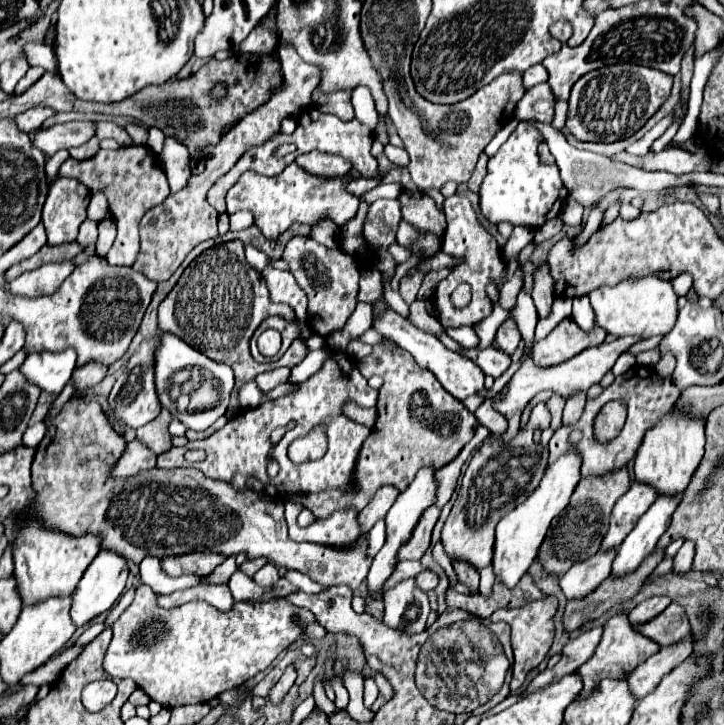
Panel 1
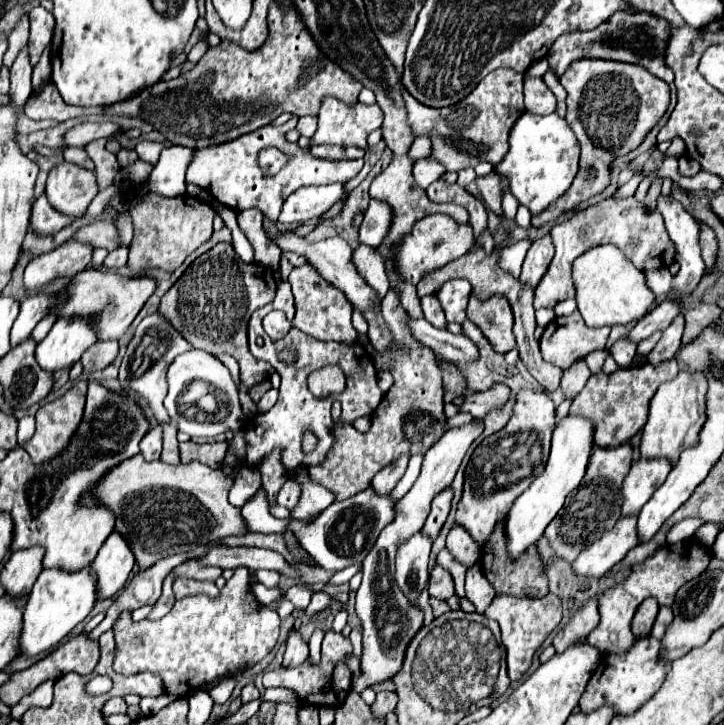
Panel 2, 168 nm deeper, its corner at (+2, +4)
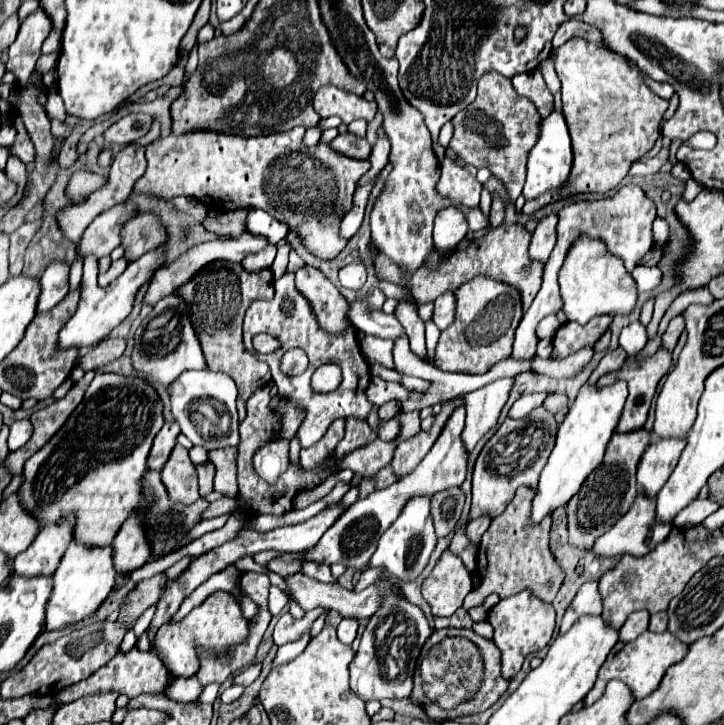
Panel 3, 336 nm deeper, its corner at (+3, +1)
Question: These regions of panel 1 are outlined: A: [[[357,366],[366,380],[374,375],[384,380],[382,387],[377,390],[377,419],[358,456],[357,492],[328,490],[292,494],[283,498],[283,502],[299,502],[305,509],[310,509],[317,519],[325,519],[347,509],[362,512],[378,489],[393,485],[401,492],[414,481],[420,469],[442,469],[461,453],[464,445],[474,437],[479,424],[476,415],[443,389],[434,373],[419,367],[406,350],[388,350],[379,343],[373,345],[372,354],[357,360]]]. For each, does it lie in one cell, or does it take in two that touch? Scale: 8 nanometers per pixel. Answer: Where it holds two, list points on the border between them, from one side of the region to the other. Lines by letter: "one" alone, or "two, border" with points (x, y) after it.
A: one

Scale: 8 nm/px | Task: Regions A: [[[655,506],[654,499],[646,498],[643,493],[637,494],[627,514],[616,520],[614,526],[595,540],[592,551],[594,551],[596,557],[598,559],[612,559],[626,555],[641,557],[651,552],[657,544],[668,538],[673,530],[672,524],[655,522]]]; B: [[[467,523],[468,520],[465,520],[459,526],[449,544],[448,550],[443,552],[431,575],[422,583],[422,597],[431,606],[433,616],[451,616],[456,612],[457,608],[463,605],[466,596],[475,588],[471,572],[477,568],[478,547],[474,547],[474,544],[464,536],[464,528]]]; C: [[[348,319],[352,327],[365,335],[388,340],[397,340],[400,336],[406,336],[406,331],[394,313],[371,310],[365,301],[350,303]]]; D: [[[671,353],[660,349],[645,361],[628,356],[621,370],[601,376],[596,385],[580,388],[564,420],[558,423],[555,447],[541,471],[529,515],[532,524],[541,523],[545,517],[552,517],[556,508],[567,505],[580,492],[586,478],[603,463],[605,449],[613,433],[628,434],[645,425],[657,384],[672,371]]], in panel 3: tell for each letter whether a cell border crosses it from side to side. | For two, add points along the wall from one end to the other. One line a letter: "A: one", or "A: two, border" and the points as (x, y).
A: one
B: two, border (447, 550), (453, 552), (470, 572)
C: one
D: two, border (595, 386), (610, 385), (618, 379), (622, 379), (627, 385), (627, 396), (614, 432)

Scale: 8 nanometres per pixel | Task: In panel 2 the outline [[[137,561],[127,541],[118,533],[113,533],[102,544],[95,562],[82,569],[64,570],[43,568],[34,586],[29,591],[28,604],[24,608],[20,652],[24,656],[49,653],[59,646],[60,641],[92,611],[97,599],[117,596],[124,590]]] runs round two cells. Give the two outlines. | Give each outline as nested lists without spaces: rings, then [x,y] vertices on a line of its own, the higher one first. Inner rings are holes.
[[[113,533],[106,538],[106,542],[102,544],[95,562],[91,563],[93,576],[97,579],[97,594],[100,600],[107,599],[112,596],[117,596],[121,590],[124,590],[128,580],[133,572],[137,561],[133,555],[127,541],[118,533]]]
[[[91,565],[77,570],[43,568],[29,591],[28,604],[24,608],[20,635],[21,654],[35,656],[49,653],[53,648],[57,648],[60,641],[88,617],[97,599],[97,579],[93,576]]]

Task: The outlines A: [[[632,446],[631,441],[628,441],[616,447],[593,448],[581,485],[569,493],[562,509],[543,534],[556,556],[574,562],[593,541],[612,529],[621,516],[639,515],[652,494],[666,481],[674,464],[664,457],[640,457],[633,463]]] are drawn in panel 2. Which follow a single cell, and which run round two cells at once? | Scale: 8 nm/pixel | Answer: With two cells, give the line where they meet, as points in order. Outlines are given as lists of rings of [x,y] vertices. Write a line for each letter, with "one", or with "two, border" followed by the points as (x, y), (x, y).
A: two, border (633, 463), (621, 485), (623, 498), (620, 509), (621, 515)

